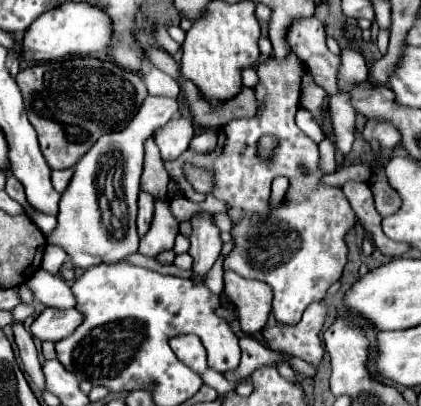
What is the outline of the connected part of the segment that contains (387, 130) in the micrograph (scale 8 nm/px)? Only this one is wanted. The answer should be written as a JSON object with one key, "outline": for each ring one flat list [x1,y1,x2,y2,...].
{"outline":[[375,121,367,123,367,131,363,131,361,137,369,143,375,139,379,141,381,147,387,147,387,149,393,149,399,143,399,133,395,131,395,127,387,123,375,123]]}

